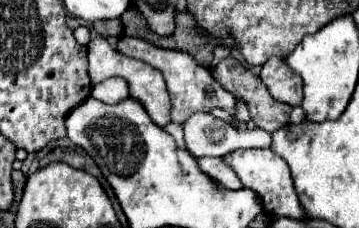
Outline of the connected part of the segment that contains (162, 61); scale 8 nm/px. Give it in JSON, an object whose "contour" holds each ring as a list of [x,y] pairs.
{"contour":[[[120,37],[118,51],[152,65],[154,69],[158,69],[164,75],[170,97],[172,97],[172,121],[174,123],[184,123],[190,115],[194,115],[198,111],[212,111],[214,107],[222,107],[222,109],[234,113],[234,103],[236,103],[234,95],[230,91],[226,91],[224,87],[220,87],[220,83],[214,79],[212,71],[206,69],[204,65],[196,63],[196,59],[192,59],[192,55],[188,55],[184,51],[174,51],[174,49],[160,49],[138,37]]]}

